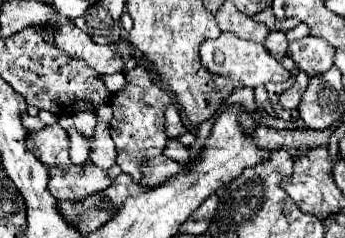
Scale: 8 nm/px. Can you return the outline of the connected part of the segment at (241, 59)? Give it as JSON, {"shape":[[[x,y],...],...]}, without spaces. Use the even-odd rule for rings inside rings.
{"shape":[[[221,33],[219,39],[207,39],[201,47],[201,63],[209,73],[231,79],[235,87],[259,87],[269,81],[285,83],[291,77],[289,71],[277,59],[273,59],[261,43],[251,43],[231,33]]]}

